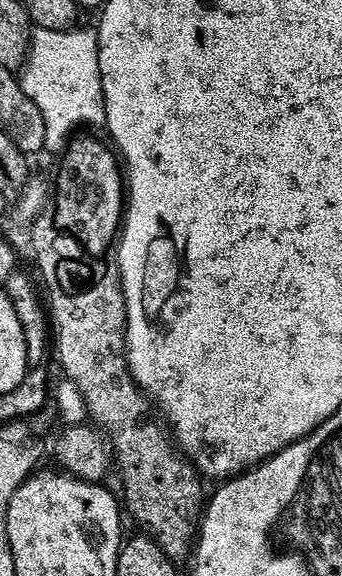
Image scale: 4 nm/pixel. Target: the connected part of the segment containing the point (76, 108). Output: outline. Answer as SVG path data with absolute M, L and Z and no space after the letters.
M73 27L62 31L33 28L28 43L28 54L18 73L22 91L42 111L46 123L43 152L63 154L79 125L104 125L104 96L98 71L100 44L96 29Z

